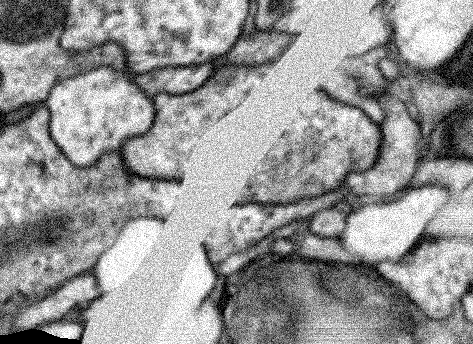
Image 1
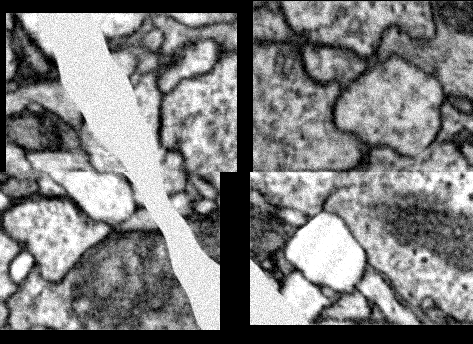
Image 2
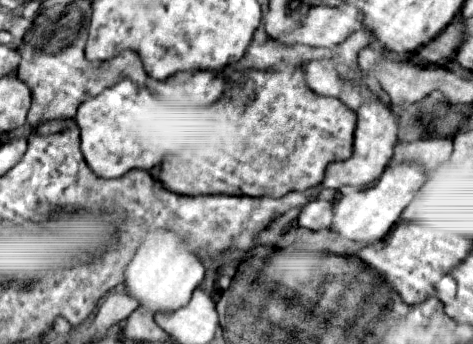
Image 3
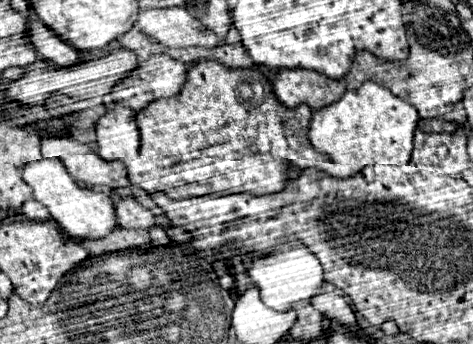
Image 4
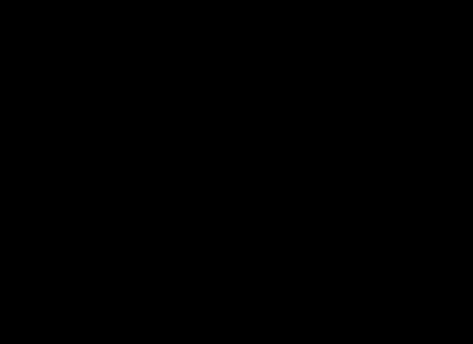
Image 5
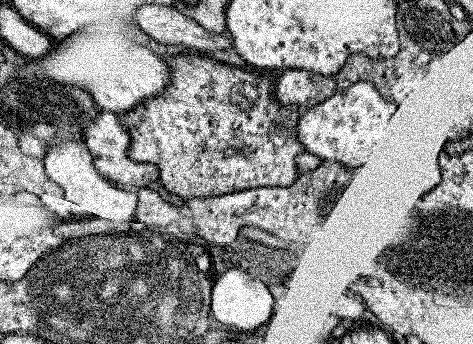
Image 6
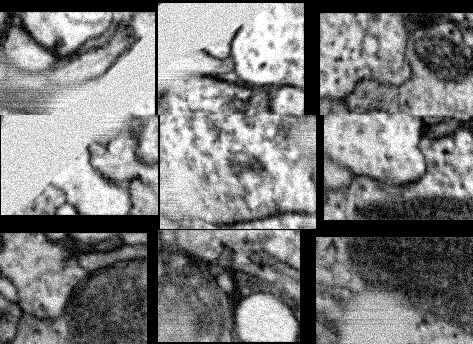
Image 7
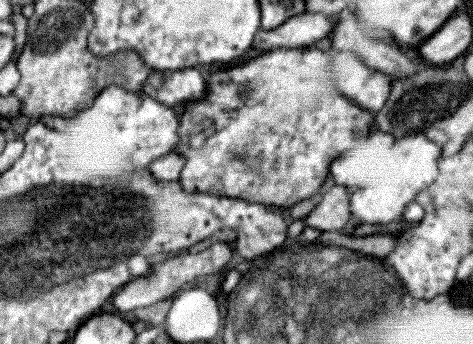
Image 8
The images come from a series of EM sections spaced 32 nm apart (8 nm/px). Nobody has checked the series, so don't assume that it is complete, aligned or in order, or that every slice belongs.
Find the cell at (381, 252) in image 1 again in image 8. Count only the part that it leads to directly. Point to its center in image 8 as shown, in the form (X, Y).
(414, 160)

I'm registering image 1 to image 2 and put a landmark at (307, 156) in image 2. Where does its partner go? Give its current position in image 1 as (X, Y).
(177, 160)

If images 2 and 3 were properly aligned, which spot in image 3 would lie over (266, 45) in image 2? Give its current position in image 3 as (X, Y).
(265, 75)

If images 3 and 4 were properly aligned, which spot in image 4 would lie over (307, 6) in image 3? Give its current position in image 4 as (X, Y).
(186, 6)

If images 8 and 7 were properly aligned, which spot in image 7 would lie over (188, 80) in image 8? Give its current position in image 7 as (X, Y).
(292, 97)

